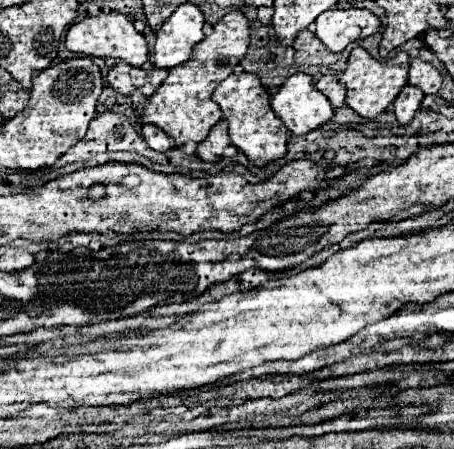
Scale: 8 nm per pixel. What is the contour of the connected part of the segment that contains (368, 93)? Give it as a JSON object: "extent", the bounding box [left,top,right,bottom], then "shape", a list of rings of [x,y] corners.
{"extent":[340,46,410,118],"shape":[[[360,46],[354,48],[350,52],[346,70],[340,74],[340,82],[348,88],[346,104],[356,114],[360,114],[364,118],[376,118],[378,114],[382,114],[394,102],[394,98],[398,96],[400,88],[406,84],[408,68],[410,68],[410,56],[406,52],[398,52],[390,60],[380,62],[380,60],[372,58],[364,48],[360,48]]]}

